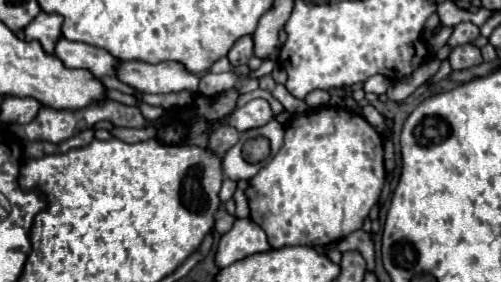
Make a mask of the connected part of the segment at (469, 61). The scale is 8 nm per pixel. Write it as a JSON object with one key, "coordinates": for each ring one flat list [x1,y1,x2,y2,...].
{"coordinates":[[461,44,461,46,453,48,453,52,449,54,449,64,453,70,473,68,473,66,479,66,481,62,483,62,481,50,473,44]]}

